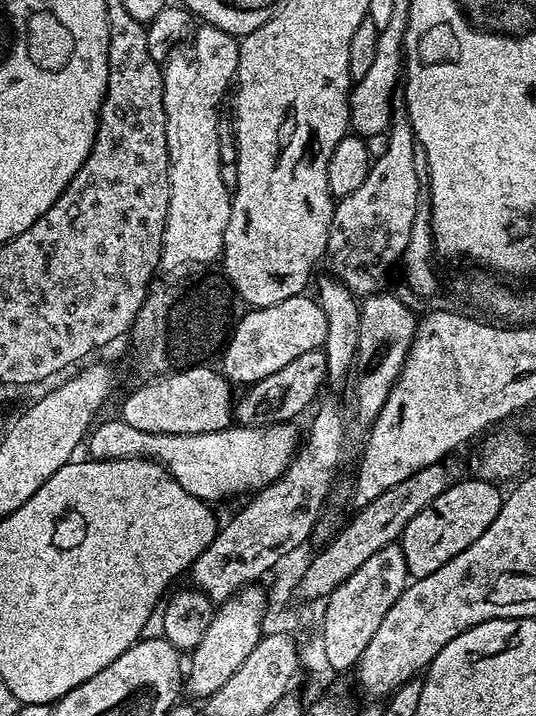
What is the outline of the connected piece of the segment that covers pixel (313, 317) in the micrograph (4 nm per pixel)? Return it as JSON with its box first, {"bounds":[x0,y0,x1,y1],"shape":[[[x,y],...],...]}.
{"bounds":[218,294,326,386],"shape":[[[301,294],[294,298],[286,298],[286,302],[278,302],[274,306],[245,311],[237,322],[228,343],[225,344],[218,364],[221,364],[219,367],[225,380],[236,386],[247,386],[258,383],[262,378],[270,378],[270,374],[282,370],[282,366],[294,362],[294,358],[299,358],[301,354],[321,351],[325,342],[326,314],[322,310],[319,299],[312,297],[311,300],[308,294]]]}

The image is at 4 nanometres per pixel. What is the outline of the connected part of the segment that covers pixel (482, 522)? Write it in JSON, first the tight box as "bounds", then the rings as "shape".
{"bounds":[398,479,504,580],"shape":[[[457,479],[444,493],[419,510],[405,526],[398,543],[406,558],[409,577],[421,580],[434,574],[446,566],[450,558],[462,554],[466,546],[482,538],[482,534],[486,534],[486,526],[498,518],[498,510],[504,504],[502,492],[496,489],[499,487],[491,480],[471,479]]]}

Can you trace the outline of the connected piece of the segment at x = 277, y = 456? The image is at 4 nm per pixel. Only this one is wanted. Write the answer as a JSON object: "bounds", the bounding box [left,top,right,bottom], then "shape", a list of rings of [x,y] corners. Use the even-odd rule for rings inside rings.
{"bounds":[86,418,302,502],"shape":[[[113,418],[105,424],[97,423],[86,437],[87,455],[94,460],[125,460],[126,458],[140,458],[154,460],[162,465],[172,477],[186,490],[186,494],[194,494],[194,498],[205,502],[220,500],[223,496],[236,496],[239,492],[255,493],[257,490],[272,484],[287,470],[293,457],[302,444],[302,432],[295,427],[295,423],[265,424],[263,426],[229,426],[222,430],[203,432],[202,434],[150,434],[146,430],[134,430],[124,420]]]}

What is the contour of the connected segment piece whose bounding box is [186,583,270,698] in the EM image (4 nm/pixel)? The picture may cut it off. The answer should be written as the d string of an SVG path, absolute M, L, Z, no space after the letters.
M259 583L236 592L230 599L223 601L213 611L210 626L206 626L206 634L202 634L202 642L191 649L192 665L186 668L186 692L199 698L207 698L222 687L226 681L246 662L246 657L254 646L258 646L263 630L263 616L270 607L270 596L260 589Z

